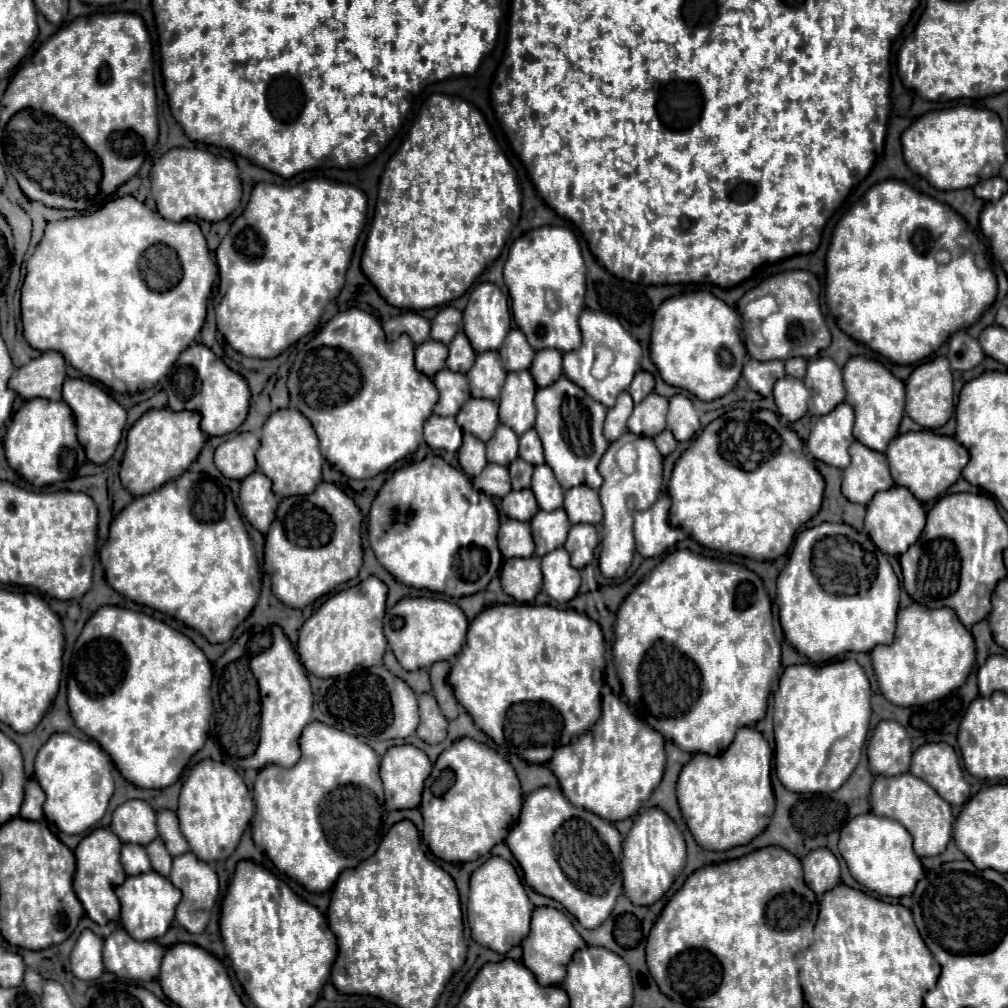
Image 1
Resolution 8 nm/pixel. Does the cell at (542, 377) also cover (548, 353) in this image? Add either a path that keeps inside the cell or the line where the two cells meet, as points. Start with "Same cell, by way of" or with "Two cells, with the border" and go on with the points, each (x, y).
Same cell, by way of (537, 371)

